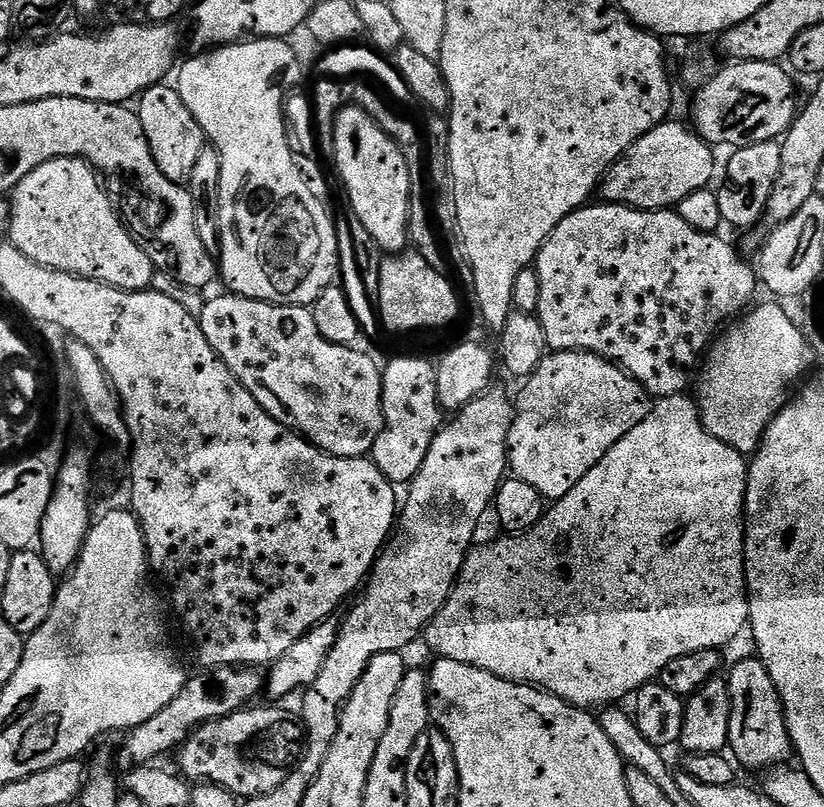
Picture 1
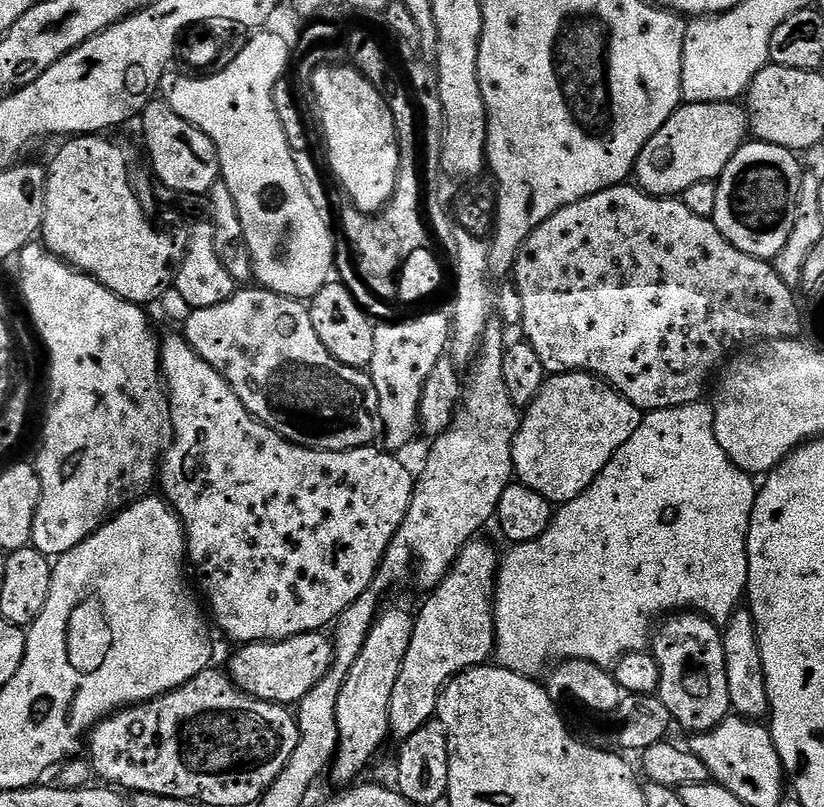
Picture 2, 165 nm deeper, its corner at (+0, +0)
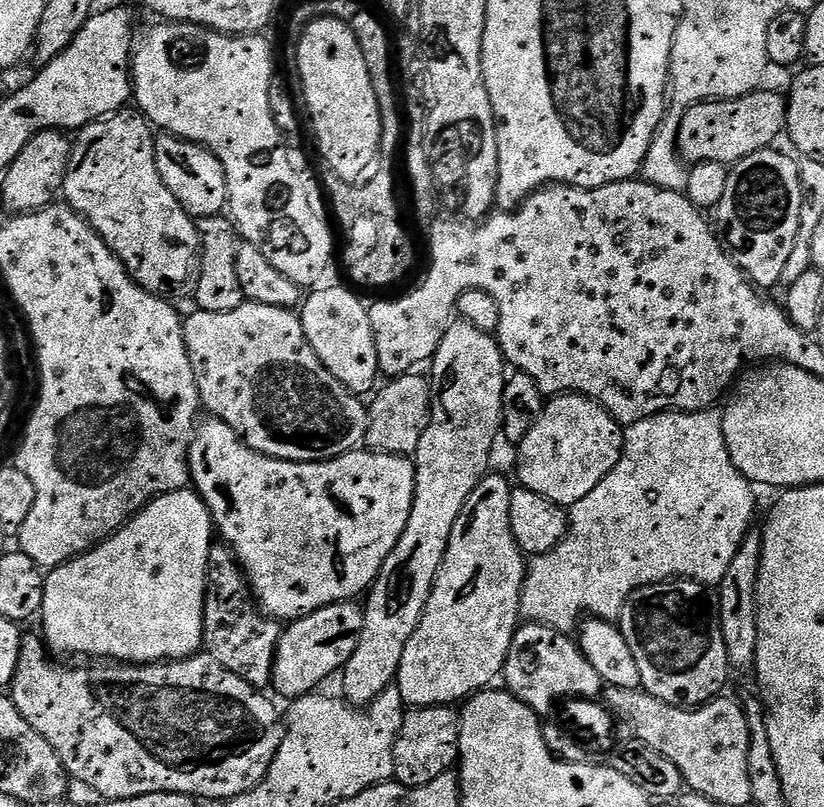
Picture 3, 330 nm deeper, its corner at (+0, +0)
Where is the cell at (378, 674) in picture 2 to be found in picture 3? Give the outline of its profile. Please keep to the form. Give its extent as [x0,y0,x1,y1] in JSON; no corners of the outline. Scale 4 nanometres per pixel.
[342,322,506,710]

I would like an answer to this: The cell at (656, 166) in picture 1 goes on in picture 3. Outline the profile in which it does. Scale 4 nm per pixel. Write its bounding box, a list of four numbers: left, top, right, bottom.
[677,92,788,165]

